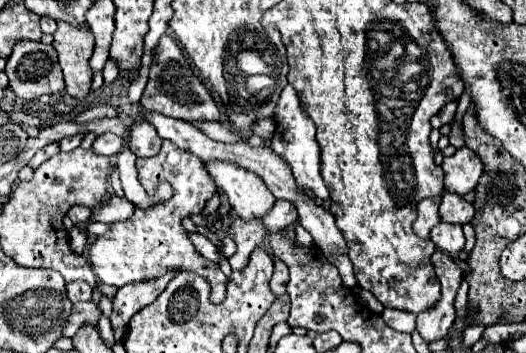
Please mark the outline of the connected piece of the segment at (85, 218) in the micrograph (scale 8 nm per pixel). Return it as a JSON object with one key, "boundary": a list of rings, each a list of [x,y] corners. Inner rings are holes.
{"boundary":[[[75,206],[75,208],[71,208],[71,212],[67,214],[71,220],[73,220],[73,226],[75,228],[79,228],[87,238],[89,238],[89,232],[87,232],[87,226],[91,224],[91,210],[89,208],[85,208],[85,206]]]}

